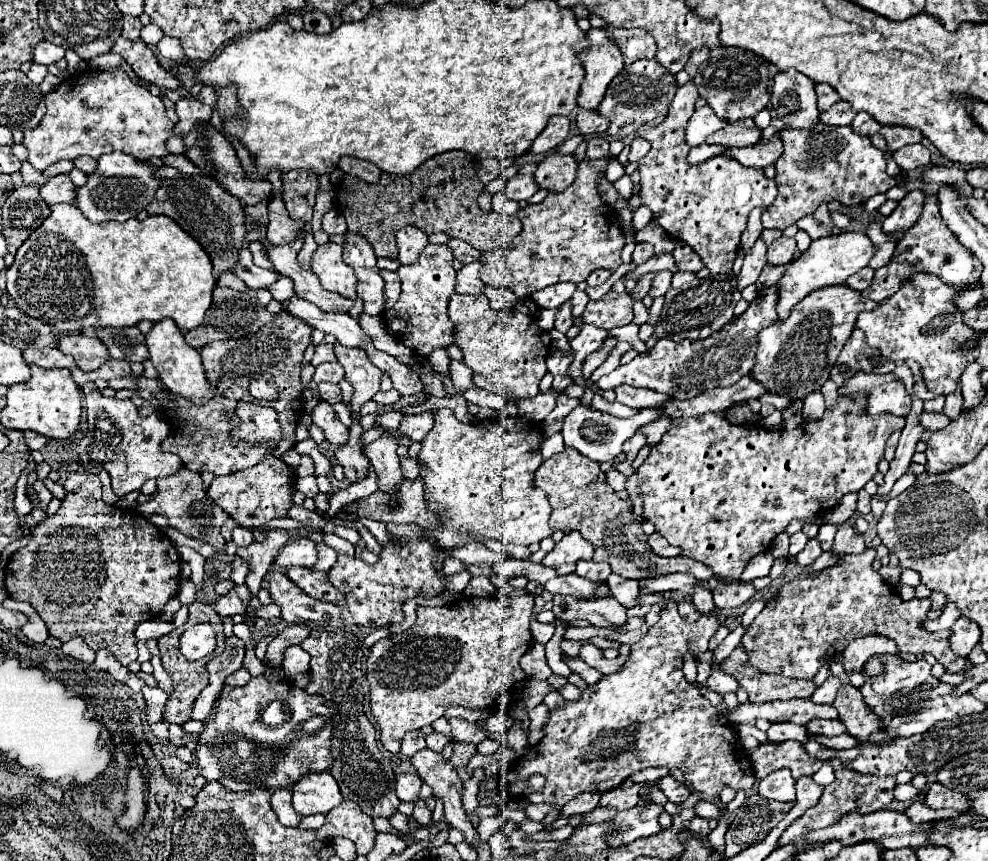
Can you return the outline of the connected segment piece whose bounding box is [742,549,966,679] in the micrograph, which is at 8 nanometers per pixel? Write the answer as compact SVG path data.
M866 549L860 555L842 557L836 565L816 575L798 575L794 581L784 583L742 637L750 665L762 673L812 679L822 665L820 657L832 641L840 639L842 647L838 651L844 651L856 637L886 635L898 643L900 653L932 653L950 673L964 669L966 659L950 651L950 631L928 633L922 627L930 599L900 599L898 589L884 583L878 571L872 569L872 557L876 557L876 551Z

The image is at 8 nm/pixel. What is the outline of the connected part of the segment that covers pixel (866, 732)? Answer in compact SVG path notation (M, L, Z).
M842 683L838 687L834 707L840 713L840 721L846 725L852 737L858 737L860 741L866 741L866 743L890 741L890 737L880 731L880 723L878 723L880 719L870 713L870 709L862 701L860 691L854 685Z

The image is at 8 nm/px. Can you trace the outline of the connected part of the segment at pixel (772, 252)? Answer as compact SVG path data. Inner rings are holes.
M780 237L772 245L768 245L768 263L784 265L792 261L796 253L796 239L794 237Z

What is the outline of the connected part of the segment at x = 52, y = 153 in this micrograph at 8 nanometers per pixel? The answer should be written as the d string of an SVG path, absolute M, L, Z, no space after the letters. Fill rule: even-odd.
M100 71L86 83L66 79L52 93L46 93L44 103L46 115L38 127L24 131L22 141L28 149L28 161L38 171L60 159L76 159L80 155L98 159L112 151L124 151L142 161L168 155L166 139L172 135L174 123L166 117L162 99L134 85L124 71Z

